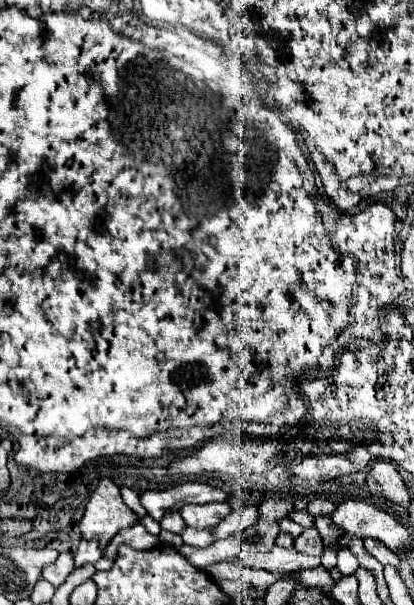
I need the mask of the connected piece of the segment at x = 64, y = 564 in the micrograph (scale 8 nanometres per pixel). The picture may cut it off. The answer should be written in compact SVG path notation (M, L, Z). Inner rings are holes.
M60 553L54 563L46 565L42 569L42 577L46 581L50 581L54 587L58 587L58 585L62 585L66 581L66 577L72 573L72 569L74 569L72 555L70 553Z

